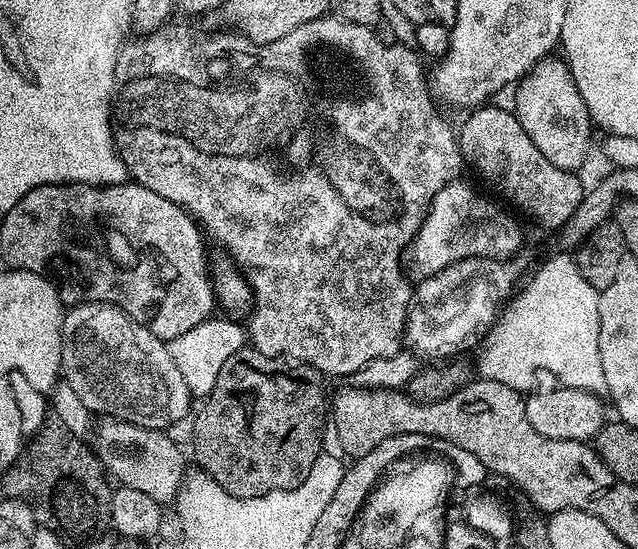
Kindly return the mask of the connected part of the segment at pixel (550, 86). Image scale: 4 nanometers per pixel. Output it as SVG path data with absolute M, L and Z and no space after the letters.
M554 59L542 60L518 81L513 113L518 117L520 126L524 126L524 134L532 138L536 150L540 150L540 154L544 154L544 158L548 158L552 166L560 166L560 170L574 172L586 160L586 151L590 148L592 121L590 111L582 101L580 90L565 59Z

